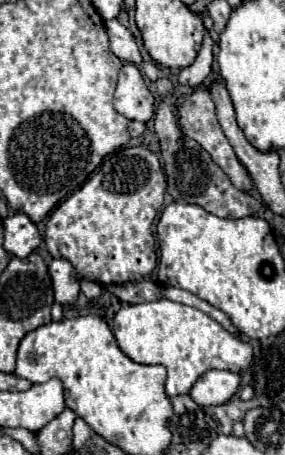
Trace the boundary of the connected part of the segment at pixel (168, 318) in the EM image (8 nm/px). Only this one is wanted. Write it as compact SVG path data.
M170 299L122 307L112 323L112 333L126 357L144 365L164 365L168 369L166 393L170 397L190 393L196 379L208 369L232 369L242 373L252 361L252 345L230 335L220 323L196 307Z

